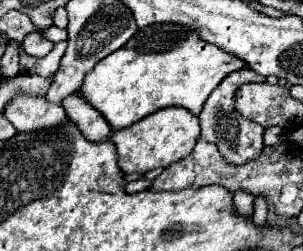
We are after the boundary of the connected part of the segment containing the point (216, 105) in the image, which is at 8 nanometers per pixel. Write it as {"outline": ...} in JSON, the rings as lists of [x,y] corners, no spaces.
{"outline":[[[244,68],[244,70],[238,70],[236,74],[230,74],[228,78],[224,78],[224,82],[220,82],[220,86],[210,94],[208,102],[204,104],[204,110],[198,114],[200,118],[200,126],[202,126],[202,138],[208,140],[208,142],[214,142],[220,150],[220,154],[224,156],[224,160],[232,162],[232,164],[246,164],[248,160],[252,158],[258,158],[262,148],[264,148],[264,142],[262,142],[262,132],[264,128],[248,118],[244,118],[242,114],[236,112],[234,108],[234,94],[236,90],[242,86],[242,84],[248,84],[248,82],[264,82],[266,78],[256,74],[254,70],[250,68]]]}

